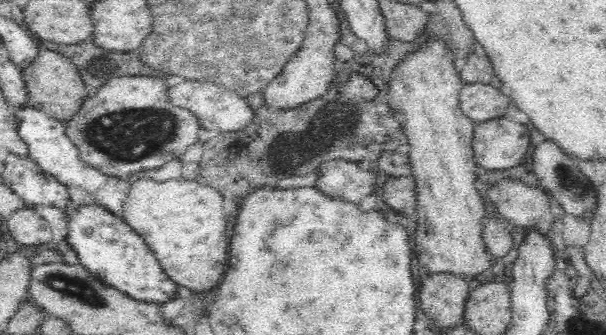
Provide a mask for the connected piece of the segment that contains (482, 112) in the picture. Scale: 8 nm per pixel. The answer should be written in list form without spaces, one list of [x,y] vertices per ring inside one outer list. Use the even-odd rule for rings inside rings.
[[[465,84],[459,93],[460,111],[476,123],[504,117],[510,103],[506,94],[490,84]]]

